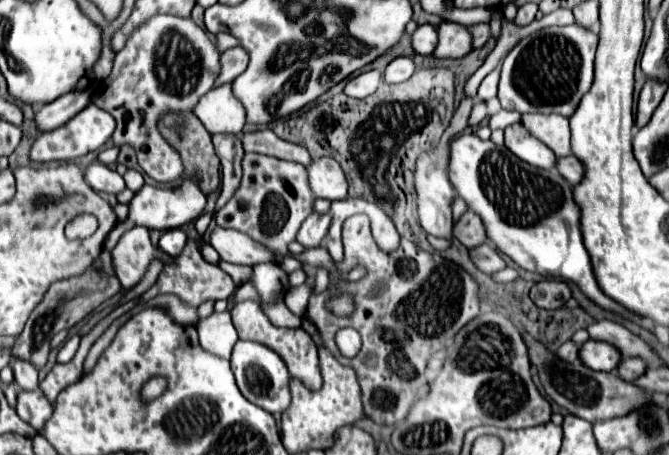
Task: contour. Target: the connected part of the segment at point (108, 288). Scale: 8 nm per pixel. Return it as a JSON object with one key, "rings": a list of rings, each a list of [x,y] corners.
{"rings":[[[102,251],[102,255],[94,261],[94,265],[78,275],[78,277],[70,277],[70,279],[62,279],[50,285],[50,289],[46,291],[42,303],[38,305],[38,309],[34,309],[34,313],[30,315],[24,331],[16,337],[16,343],[12,347],[12,359],[22,359],[32,363],[34,367],[44,367],[50,355],[50,341],[52,337],[62,331],[62,329],[70,329],[74,327],[80,319],[84,319],[92,309],[96,309],[102,301],[106,301],[108,297],[120,293],[120,281],[112,269],[112,257],[108,251]]]}

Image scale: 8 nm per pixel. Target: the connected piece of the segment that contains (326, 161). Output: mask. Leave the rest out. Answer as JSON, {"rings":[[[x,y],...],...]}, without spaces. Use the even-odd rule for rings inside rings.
{"rings":[[[332,157],[314,159],[312,165],[308,165],[308,175],[310,175],[312,193],[316,197],[322,197],[328,201],[346,197],[348,181],[336,159]]]}

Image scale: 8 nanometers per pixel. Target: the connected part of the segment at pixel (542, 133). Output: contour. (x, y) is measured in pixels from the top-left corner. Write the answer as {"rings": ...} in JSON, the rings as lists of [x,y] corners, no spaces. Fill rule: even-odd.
{"rings":[[[524,115],[524,127],[542,143],[546,143],[558,157],[570,155],[570,125],[568,117],[560,115]]]}

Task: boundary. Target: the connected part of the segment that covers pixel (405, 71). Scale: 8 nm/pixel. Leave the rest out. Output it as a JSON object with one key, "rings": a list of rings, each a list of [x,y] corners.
{"rings":[[[398,57],[394,61],[388,63],[388,67],[384,69],[384,83],[402,83],[408,77],[412,77],[412,73],[416,71],[414,61],[408,57]]]}

